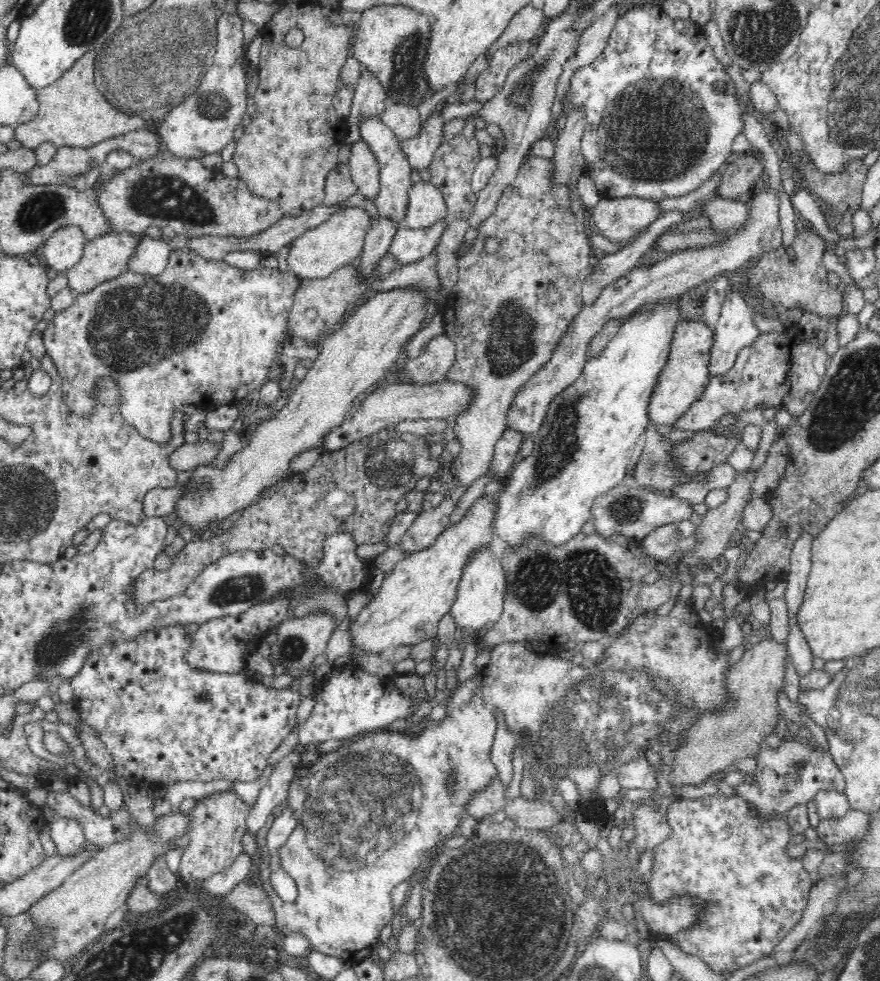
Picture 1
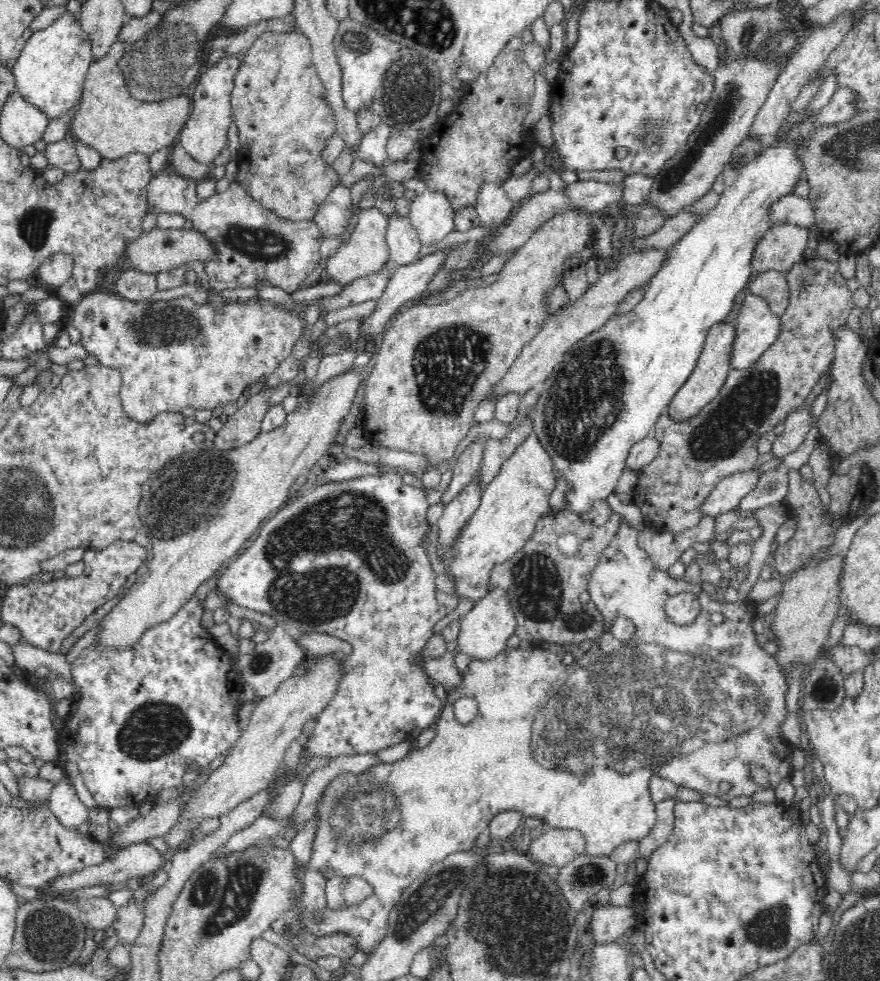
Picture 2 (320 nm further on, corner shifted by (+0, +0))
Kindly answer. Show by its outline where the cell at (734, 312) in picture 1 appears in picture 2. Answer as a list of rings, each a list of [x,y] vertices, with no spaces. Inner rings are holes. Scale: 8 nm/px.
[[[750,293],[745,296],[737,319],[731,366],[744,370],[772,346],[781,330],[781,317],[770,310],[761,296]]]

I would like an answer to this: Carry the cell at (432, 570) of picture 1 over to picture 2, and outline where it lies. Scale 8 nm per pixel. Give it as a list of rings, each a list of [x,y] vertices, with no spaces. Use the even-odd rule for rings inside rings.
[[[534,433],[526,436],[504,461],[496,478],[484,490],[473,518],[468,520],[458,537],[456,558],[448,568],[454,576],[458,594],[476,604],[489,593],[491,570],[521,551],[536,531],[538,520],[552,512],[549,500],[557,486],[555,474],[553,460]]]

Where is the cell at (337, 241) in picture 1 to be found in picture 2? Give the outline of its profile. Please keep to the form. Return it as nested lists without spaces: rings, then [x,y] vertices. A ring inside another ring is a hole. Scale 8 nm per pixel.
[[[375,206],[361,210],[349,241],[328,260],[324,277],[331,277],[332,281],[344,285],[346,282],[354,282],[384,269],[389,260],[389,246],[385,241],[388,221],[389,215]]]

